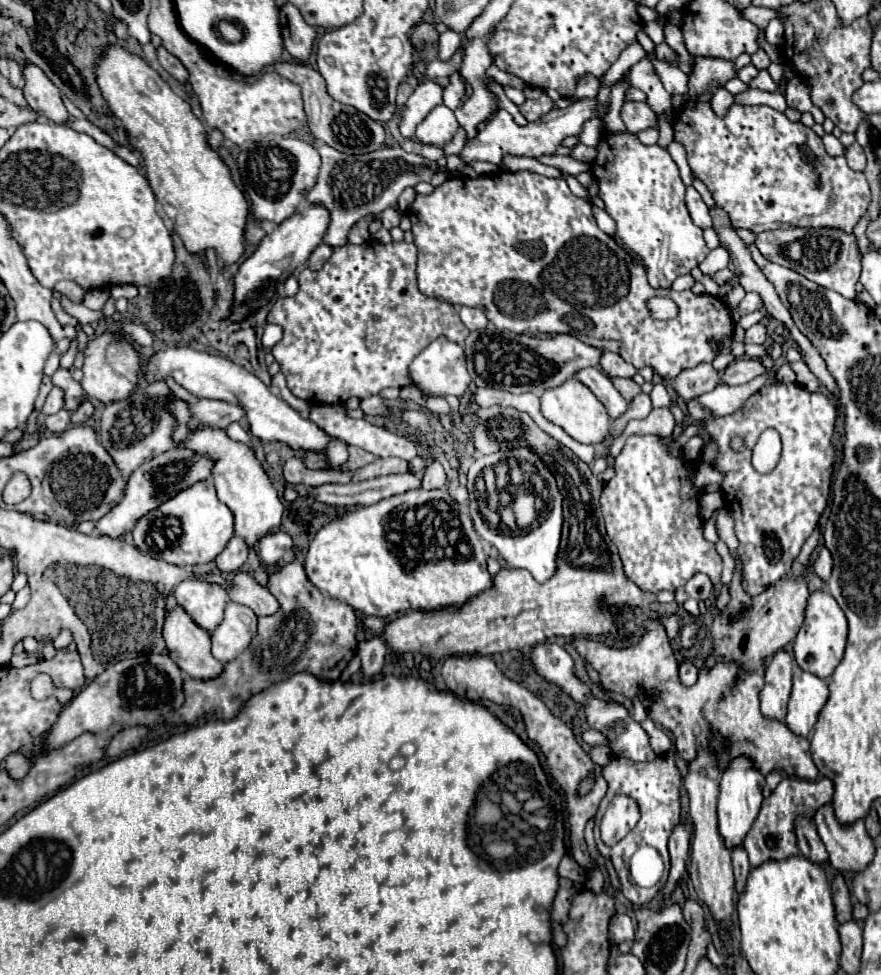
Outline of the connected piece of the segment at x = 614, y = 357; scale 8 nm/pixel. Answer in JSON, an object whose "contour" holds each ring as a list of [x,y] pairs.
{"contour":[[[605,352],[605,354],[601,356],[601,370],[603,370],[609,378],[615,378],[615,376],[631,378],[633,374],[637,374],[637,370],[635,370],[633,364],[627,364],[619,354],[613,354],[613,352]]]}

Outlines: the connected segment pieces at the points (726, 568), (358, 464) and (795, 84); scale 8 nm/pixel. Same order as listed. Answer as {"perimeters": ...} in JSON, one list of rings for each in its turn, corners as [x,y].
{"perimeters":[[[[717,540],[715,542],[715,548],[723,560],[723,576],[721,576],[721,582],[725,586],[731,586],[731,578],[733,578],[733,570],[735,570],[735,556],[729,552],[727,544],[723,540]]],[[[347,446],[347,450],[349,450],[349,458],[347,458],[345,464],[339,466],[339,472],[353,472],[353,470],[363,468],[365,464],[377,460],[377,456],[371,456],[371,452],[363,452],[363,448]]],[[[799,78],[789,80],[785,100],[787,100],[789,108],[795,108],[799,112],[809,112],[817,124],[823,124],[825,116],[819,108],[815,108],[815,104],[811,104],[811,94],[809,94],[807,84],[803,84],[803,80],[799,80]]]]}

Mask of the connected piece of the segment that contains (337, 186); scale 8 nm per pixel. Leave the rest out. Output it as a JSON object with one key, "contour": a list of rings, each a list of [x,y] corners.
{"contour":[[[317,144],[315,148],[321,156],[321,168],[319,168],[315,186],[307,194],[307,200],[309,204],[319,204],[327,208],[329,226],[323,242],[331,248],[339,248],[347,244],[347,234],[351,226],[363,216],[369,216],[369,214],[377,216],[387,208],[395,208],[403,218],[405,214],[397,206],[399,194],[407,186],[415,186],[419,182],[431,182],[433,174],[439,170],[437,162],[427,160],[419,154],[405,152],[401,146],[387,146],[387,148],[383,146],[377,152],[361,154],[361,156],[343,154],[327,144]]]}

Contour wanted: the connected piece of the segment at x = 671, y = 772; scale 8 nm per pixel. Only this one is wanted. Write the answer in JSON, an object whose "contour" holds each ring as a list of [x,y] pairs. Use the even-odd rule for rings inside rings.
{"contour":[[[657,756],[653,762],[649,764],[641,764],[641,762],[633,762],[629,758],[611,758],[603,768],[601,768],[601,776],[605,780],[609,780],[609,790],[605,794],[605,800],[601,804],[609,804],[615,794],[625,794],[629,798],[633,798],[637,804],[639,804],[639,812],[641,812],[641,818],[637,822],[637,826],[623,838],[619,840],[613,848],[605,846],[599,838],[599,820],[595,820],[595,842],[597,842],[597,850],[601,852],[601,856],[611,856],[613,860],[613,866],[617,870],[617,876],[619,876],[619,882],[621,882],[621,892],[625,894],[625,898],[629,902],[633,902],[635,906],[643,906],[647,902],[651,902],[659,890],[663,888],[665,880],[667,880],[667,870],[669,870],[669,852],[667,852],[667,840],[673,832],[673,828],[679,824],[679,784],[681,784],[681,778],[679,778],[679,770],[675,766],[675,762],[669,758],[669,756]],[[639,846],[653,846],[659,850],[659,854],[663,856],[663,862],[667,864],[665,866],[665,874],[663,878],[653,886],[653,888],[641,888],[633,882],[629,882],[629,868],[627,868],[627,862],[625,858],[627,856],[633,856],[633,852],[639,848]]]}

